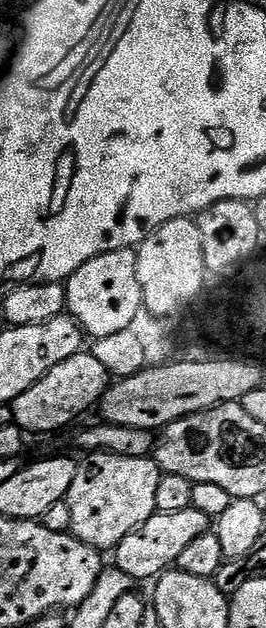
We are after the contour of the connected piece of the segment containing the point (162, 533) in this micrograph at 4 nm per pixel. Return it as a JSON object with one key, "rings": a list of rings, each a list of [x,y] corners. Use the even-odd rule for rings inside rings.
{"rings":[[[191,506],[188,510],[175,510],[174,513],[155,512],[142,528],[137,528],[132,534],[122,539],[117,548],[113,549],[113,563],[122,571],[123,577],[134,580],[150,580],[162,575],[163,572],[173,569],[178,563],[181,552],[189,546],[200,534],[211,531],[212,517],[200,514]]]}

